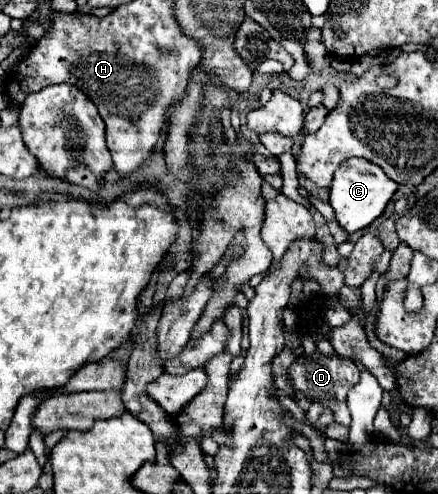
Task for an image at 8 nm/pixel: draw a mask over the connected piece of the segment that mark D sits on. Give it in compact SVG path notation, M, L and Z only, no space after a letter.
M315 351L313 355L301 355L299 359L295 359L295 363L289 367L287 377L291 383L291 389L295 393L303 393L309 401L319 401L323 405L327 405L333 411L333 421L341 423L341 425L349 425L351 415L347 411L347 393L351 387L355 387L359 383L359 369L355 365L355 361L339 357L335 353L335 357L325 357L323 353Z

